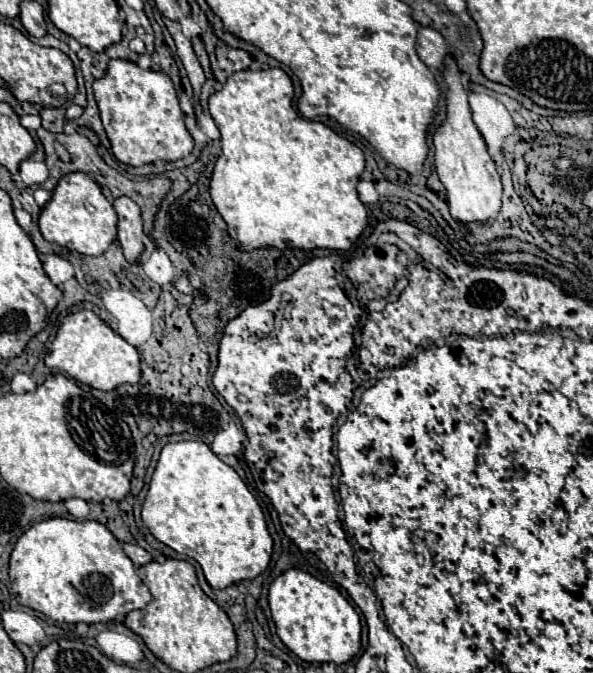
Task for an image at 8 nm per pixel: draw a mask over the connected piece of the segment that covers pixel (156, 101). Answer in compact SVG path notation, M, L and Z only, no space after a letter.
M110 60L102 78L92 84L100 118L114 156L128 166L144 166L156 160L186 158L194 140L184 124L184 112L178 106L178 96L172 80L164 72L144 70L130 60Z

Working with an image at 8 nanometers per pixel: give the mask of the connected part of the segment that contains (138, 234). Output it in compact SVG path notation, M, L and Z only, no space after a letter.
M120 196L114 200L114 210L118 214L118 242L124 250L128 262L136 262L144 250L144 232L142 232L142 218L140 208L128 196Z

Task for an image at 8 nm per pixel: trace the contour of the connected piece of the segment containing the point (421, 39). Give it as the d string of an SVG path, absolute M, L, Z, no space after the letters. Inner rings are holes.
M418 28L416 52L418 52L420 60L426 66L430 66L430 70L436 72L442 68L442 60L448 50L444 46L444 38L440 36L440 32L436 32L432 28Z

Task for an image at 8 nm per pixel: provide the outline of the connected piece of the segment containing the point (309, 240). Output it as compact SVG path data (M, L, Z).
M268 68L268 70L258 70L258 72L244 70L244 72L236 72L234 76L230 76L226 80L224 88L210 96L210 116L214 118L214 122L220 130L222 154L226 158L226 162L216 160L212 180L210 180L210 196L212 196L212 202L218 210L218 214L228 224L228 232L238 242L240 250L254 250L254 248L280 248L282 250L282 242L286 242L292 248L300 248L300 250L314 250L314 248L348 250L356 242L356 238L364 232L364 228L368 224L366 206L360 202L358 192L356 192L356 182L360 180L360 174L364 170L364 154L358 146L354 146L350 140L338 136L326 124L306 120L292 108L292 80L282 68Z

